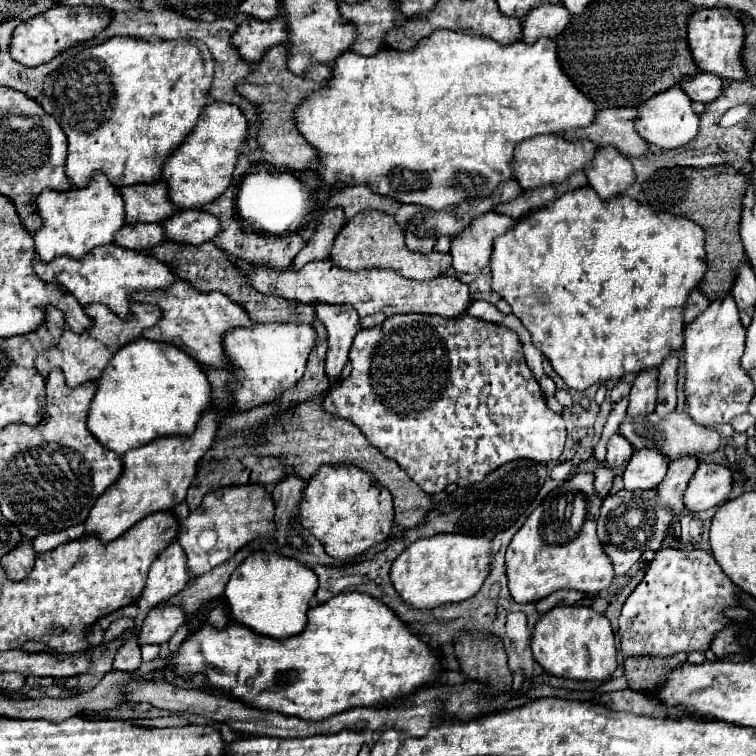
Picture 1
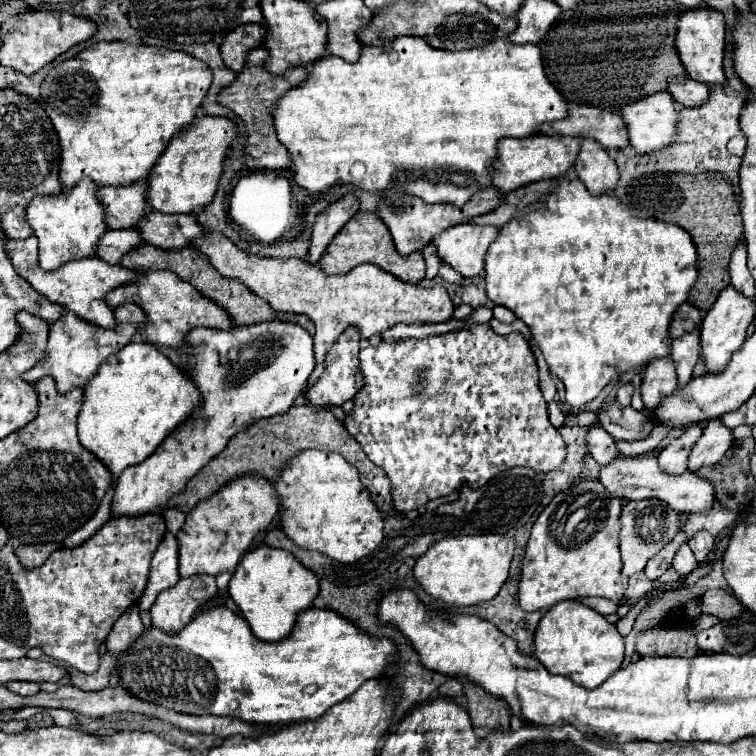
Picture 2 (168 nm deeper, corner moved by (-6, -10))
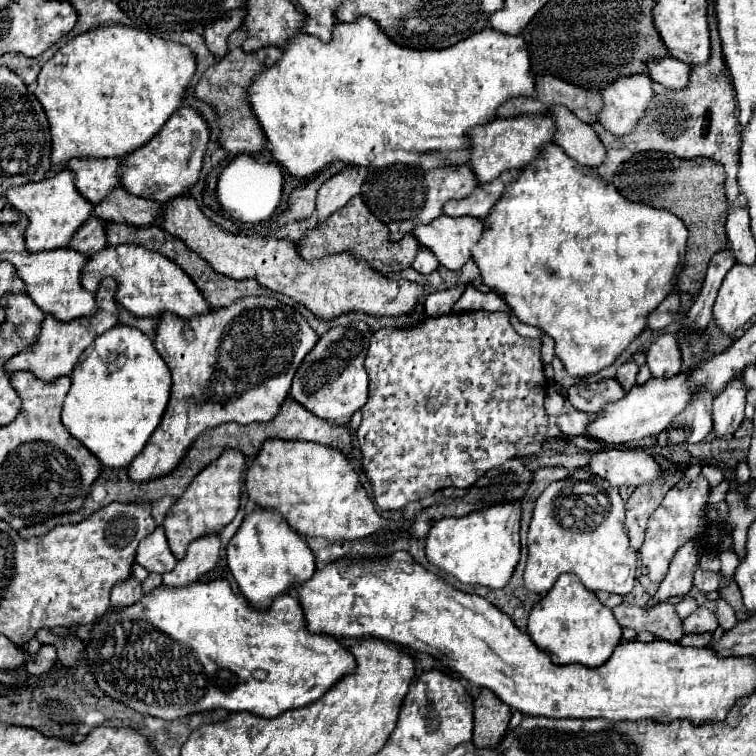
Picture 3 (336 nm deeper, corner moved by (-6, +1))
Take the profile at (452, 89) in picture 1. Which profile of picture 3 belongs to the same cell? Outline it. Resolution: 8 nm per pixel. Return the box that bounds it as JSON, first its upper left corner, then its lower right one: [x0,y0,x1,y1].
[249,17,535,177]

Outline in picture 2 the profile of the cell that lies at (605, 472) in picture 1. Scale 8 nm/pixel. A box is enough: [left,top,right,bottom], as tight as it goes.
[599,454,715,514]

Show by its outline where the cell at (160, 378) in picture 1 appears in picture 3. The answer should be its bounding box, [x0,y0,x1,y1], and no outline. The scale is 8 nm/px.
[61,325,171,469]

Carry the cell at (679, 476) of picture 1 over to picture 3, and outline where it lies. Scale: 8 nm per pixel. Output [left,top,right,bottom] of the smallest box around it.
[713,377,745,437]

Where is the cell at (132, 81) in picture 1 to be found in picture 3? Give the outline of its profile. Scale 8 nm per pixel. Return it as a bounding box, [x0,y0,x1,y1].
[35,25,197,165]

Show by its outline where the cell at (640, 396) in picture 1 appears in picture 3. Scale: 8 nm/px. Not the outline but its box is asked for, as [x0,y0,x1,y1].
[647,333,681,377]

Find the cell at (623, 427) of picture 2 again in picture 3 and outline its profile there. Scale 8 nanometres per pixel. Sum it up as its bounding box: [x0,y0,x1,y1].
[567,379,625,415]

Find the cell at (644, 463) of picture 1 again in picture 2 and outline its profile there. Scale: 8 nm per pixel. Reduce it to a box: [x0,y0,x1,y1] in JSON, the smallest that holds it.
[659,426,703,476]

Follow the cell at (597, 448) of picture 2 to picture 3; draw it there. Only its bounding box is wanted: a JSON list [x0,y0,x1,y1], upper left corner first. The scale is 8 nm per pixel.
[557,411,589,437]

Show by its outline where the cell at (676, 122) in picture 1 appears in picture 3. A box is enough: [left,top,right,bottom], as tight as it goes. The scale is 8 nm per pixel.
[599,75,655,135]

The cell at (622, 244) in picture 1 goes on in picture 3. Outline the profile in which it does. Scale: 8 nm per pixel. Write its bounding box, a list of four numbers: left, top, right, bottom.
[471,143,689,377]

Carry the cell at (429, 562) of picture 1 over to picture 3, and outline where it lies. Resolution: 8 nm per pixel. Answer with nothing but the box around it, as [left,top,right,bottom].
[425,503,521,589]

